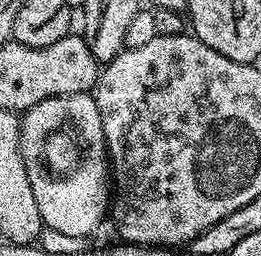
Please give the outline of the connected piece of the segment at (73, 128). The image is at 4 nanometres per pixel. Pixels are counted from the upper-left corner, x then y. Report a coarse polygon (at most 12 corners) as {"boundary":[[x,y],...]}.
{"boundary":[[95,94],[38,101],[20,148],[45,227],[94,236],[110,211]]}

